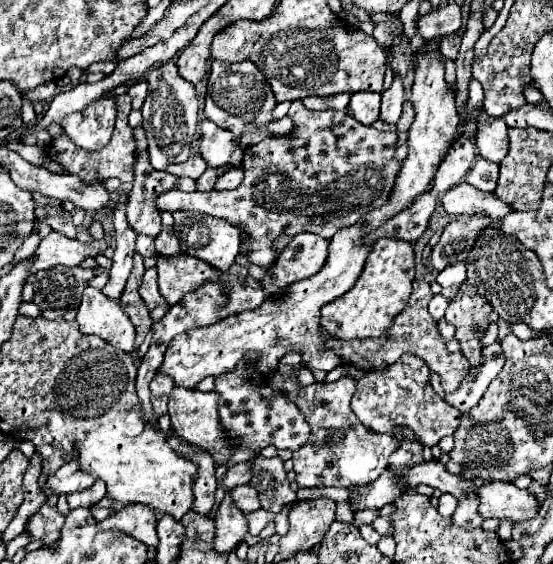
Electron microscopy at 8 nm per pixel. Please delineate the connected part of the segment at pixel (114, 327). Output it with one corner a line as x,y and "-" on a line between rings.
85,288
75,320
83,334
97,334
125,352
133,350
135,328
129,316
121,310
119,302
107,298
101,290

